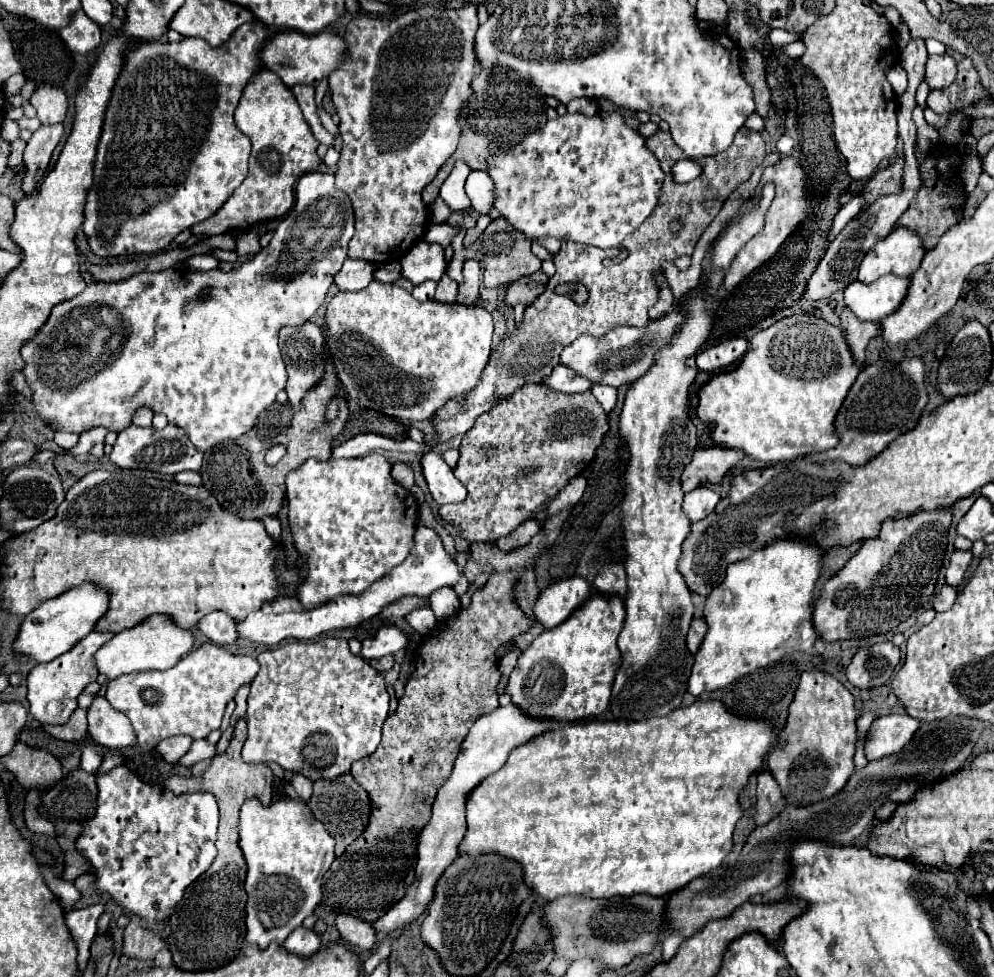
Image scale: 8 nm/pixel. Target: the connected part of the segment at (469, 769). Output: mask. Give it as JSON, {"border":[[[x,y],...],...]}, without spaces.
{"border":[[[509,703],[507,707],[499,707],[493,713],[479,717],[473,723],[465,741],[461,743],[461,751],[455,761],[451,777],[437,791],[433,815],[429,819],[429,823],[423,827],[423,831],[419,833],[419,861],[417,861],[417,869],[415,869],[415,879],[407,887],[401,903],[395,903],[381,919],[371,923],[371,927],[375,931],[391,933],[395,929],[407,929],[413,921],[417,921],[427,911],[429,903],[433,901],[433,887],[437,885],[439,877],[447,871],[447,867],[455,861],[457,845],[461,843],[461,839],[465,835],[465,799],[467,799],[469,791],[473,787],[477,787],[477,783],[481,783],[481,779],[499,771],[513,747],[529,741],[531,737],[545,733],[547,729],[553,729],[553,725],[555,725],[555,721],[551,721],[551,719],[537,719],[537,717],[525,715],[515,703]]]}

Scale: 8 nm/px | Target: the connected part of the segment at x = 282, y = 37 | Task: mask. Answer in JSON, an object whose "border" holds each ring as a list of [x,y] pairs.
{"border":[[[279,31],[259,51],[259,59],[265,69],[277,73],[287,87],[293,85],[317,85],[325,75],[335,71],[341,55],[345,51],[345,43],[339,35],[333,33],[319,33],[319,35],[305,35],[299,31]]]}

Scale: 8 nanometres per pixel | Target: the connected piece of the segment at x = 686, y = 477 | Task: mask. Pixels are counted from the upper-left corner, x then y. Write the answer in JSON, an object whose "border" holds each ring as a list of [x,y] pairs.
{"border":[[[709,447],[697,449],[693,455],[691,465],[683,469],[683,491],[689,493],[703,485],[721,485],[723,477],[743,461],[743,453],[737,449],[723,449],[723,447]]]}

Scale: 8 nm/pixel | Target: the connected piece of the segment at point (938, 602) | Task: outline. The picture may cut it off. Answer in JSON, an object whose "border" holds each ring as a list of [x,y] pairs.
{"border":[[[943,585],[939,595],[933,599],[935,611],[947,611],[947,609],[951,609],[951,605],[957,599],[957,595],[959,595],[959,587],[947,587],[947,585]]]}

